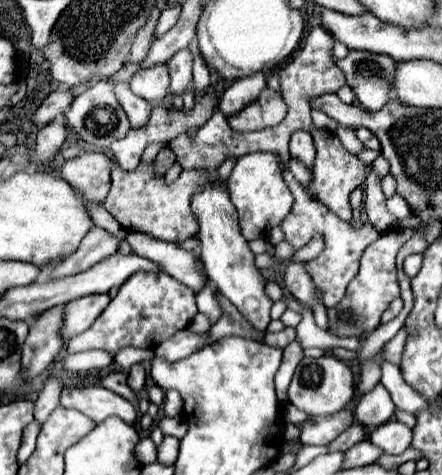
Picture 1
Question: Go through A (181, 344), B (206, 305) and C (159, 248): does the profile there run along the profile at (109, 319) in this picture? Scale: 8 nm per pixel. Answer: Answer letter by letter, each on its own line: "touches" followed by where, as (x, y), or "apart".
A: touches (171, 336)
B: touches (196, 303)
C: touches (179, 281)

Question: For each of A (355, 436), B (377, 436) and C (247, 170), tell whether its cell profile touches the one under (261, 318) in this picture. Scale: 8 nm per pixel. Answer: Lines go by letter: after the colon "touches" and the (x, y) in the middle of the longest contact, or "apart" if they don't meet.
A: apart
B: apart
C: touches (237, 213)

